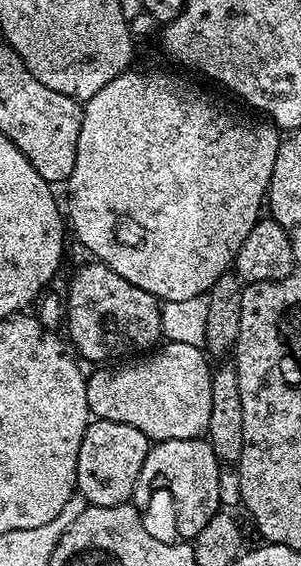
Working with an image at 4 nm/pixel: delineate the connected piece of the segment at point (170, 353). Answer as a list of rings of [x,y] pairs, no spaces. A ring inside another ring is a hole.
[[[163,341],[157,348],[141,355],[137,360],[130,360],[113,368],[91,369],[94,371],[89,371],[86,380],[91,415],[95,419],[132,424],[132,428],[140,428],[140,432],[145,434],[162,430],[162,438],[203,437],[208,428],[208,415],[212,412],[212,370],[211,367],[206,367],[206,360],[208,361],[207,355],[197,346]]]

